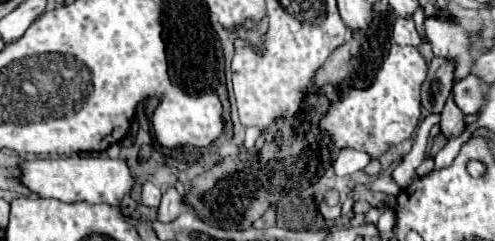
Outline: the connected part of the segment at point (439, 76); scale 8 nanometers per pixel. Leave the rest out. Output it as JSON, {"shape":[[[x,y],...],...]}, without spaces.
{"shape":[[[435,56],[429,62],[427,78],[421,86],[421,104],[423,104],[423,108],[427,108],[427,112],[443,110],[443,106],[449,98],[453,80],[455,80],[453,72],[455,72],[455,60]]]}

